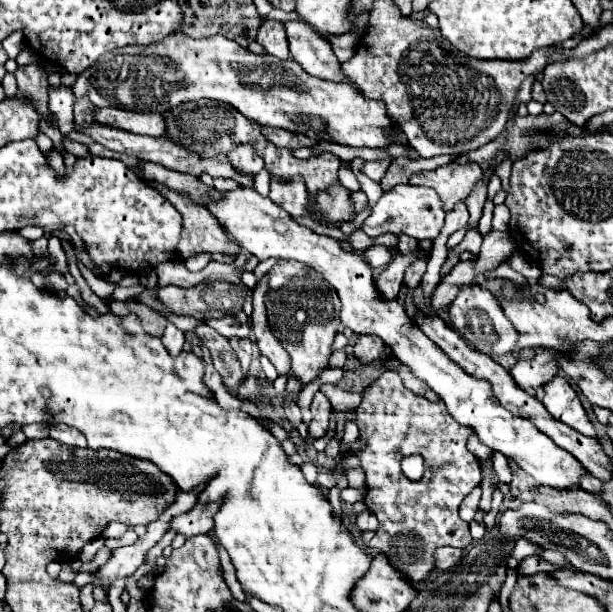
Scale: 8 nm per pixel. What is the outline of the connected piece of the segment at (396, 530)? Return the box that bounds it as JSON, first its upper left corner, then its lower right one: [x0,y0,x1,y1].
[355,371,483,587]

